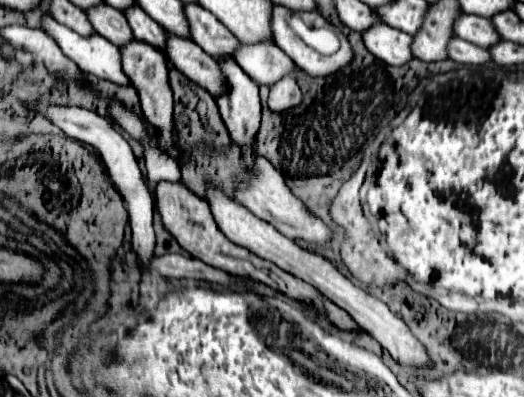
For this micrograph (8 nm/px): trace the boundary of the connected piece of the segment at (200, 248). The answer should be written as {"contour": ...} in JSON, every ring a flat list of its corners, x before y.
{"contour":[[164,180,164,182,158,182,158,184,154,186,154,200,156,200,154,204,156,204,156,210,158,210,160,218,162,218,164,228,166,228,166,230,176,238,176,242,178,242,188,254,192,254,194,258,198,258,198,260,202,260,202,262,206,262,206,264,210,264,210,266,214,266,214,268,220,268,220,270,224,270,224,272,228,272,228,274,250,276,250,278,254,278,254,280,260,280,260,282,264,282,264,284,268,284,268,286,280,290,280,292,284,292,284,294,290,296,290,298,302,300,302,302,306,302,308,306,316,306,318,310,324,310,326,316,330,318,330,322,332,322,336,328,340,328,340,330,356,330,356,328,358,328,356,322,354,322,342,308,338,308,336,304,332,304,332,302,328,302,326,298,322,298,322,294,320,294,314,286,306,284,304,280,294,278,292,274,284,272,282,268,274,266,272,262,258,258,256,254,252,254,252,252,246,250,244,246,238,246,238,244,230,242,230,240,220,232,220,228,216,226,214,218,212,218,212,214,210,214,208,202,206,202,204,198,196,196,194,192,190,192,182,182,166,182,166,180]]}

